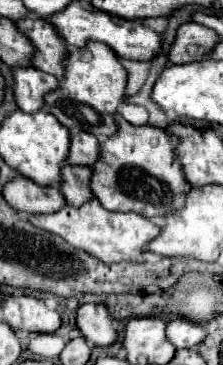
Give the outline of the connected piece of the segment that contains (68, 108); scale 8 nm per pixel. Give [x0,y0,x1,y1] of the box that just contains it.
[45,41,127,139]

